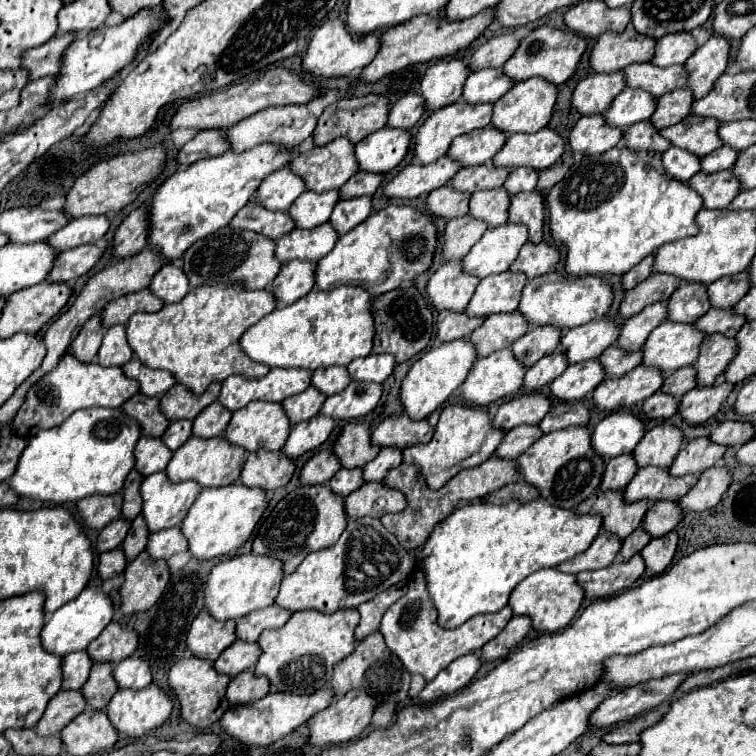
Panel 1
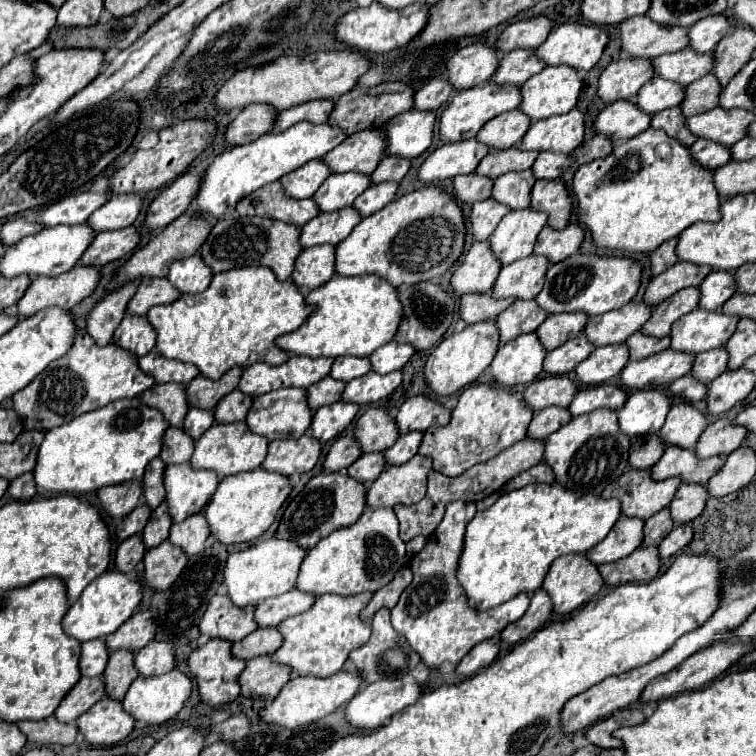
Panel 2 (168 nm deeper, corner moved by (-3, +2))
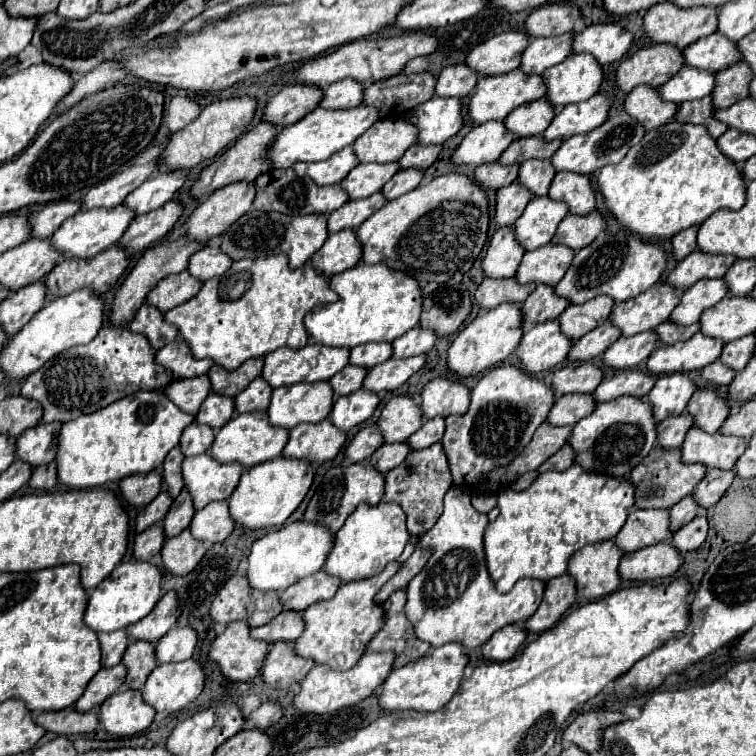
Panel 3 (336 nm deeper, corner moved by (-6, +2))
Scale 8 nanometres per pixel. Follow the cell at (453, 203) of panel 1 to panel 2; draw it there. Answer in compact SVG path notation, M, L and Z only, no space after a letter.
M476 172L462 174L454 178L454 194L460 202L478 202L490 198L490 188L494 186L492 178L480 176Z

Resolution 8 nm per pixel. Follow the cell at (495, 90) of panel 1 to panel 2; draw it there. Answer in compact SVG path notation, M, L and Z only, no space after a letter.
M518 48L512 52L506 52L500 60L500 66L490 82L494 84L516 84L520 86L530 76L542 72L546 64L540 58L534 58L534 50L530 48Z

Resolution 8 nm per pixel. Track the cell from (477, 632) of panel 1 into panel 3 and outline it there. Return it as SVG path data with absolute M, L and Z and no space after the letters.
M451 486L445 494L445 510L437 524L421 534L419 546L425 550L431 550L431 558L427 560L425 568L409 582L407 586L407 604L405 604L405 616L413 624L415 636L419 640L429 642L433 648L439 648L449 642L459 642L465 650L473 650L483 646L493 632L525 622L541 604L543 588L541 582L533 582L533 578L525 578L525 582L517 582L509 594L497 594L493 590L493 582L489 582L489 574L485 570L485 558L483 558L483 546L481 546L481 534L487 526L487 514L477 512L471 506L471 494L465 488Z

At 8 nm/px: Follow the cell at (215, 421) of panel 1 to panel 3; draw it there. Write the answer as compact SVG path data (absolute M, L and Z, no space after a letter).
M255 378L243 392L235 396L235 410L243 412L263 412L269 406L271 386L265 384L261 378Z

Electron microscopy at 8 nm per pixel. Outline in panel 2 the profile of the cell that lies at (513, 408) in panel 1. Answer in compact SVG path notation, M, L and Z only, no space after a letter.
M546 376L524 390L524 402L534 410L548 406L568 406L578 392L578 384L566 376Z

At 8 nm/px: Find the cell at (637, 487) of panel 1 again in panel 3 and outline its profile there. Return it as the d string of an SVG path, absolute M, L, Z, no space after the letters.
M689 428L685 442L681 444L681 462L683 464L701 462L707 468L731 470L737 458L745 452L745 446L747 440L743 438L721 436L719 432L705 434L703 430Z

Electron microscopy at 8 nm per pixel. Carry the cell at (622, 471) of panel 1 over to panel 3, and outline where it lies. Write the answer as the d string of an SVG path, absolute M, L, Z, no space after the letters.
M683 412L677 418L667 418L657 424L657 446L665 450L679 448L687 430L691 428L691 418Z

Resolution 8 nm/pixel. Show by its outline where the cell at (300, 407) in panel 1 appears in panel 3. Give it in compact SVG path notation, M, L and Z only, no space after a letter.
M345 366L341 372L337 372L329 384L335 392L335 398L337 396L347 396L347 394L353 394L361 388L361 382L365 378L367 370L361 370L359 366Z

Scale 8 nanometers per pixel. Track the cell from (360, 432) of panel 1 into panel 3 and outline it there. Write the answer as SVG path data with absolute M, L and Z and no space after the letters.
M395 396L391 398L377 420L377 428L383 434L383 442L405 442L413 432L423 426L423 414L413 398Z

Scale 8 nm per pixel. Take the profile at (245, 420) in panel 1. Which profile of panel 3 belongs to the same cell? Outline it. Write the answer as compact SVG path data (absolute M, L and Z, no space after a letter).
M315 382L315 384L293 384L275 388L271 394L271 404L267 408L269 424L279 426L285 430L291 430L303 422L321 422L327 418L329 410L333 406L333 390L329 390L329 382Z

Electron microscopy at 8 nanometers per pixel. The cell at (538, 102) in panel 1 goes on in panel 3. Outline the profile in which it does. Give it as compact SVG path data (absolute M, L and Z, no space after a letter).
M571 54L559 66L551 66L541 74L547 94L545 100L553 108L579 104L597 94L603 82L603 70L591 54Z

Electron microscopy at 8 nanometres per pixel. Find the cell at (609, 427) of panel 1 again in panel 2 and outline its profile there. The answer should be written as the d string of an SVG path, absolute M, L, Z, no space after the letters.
M658 388L636 390L630 394L626 406L618 410L620 430L628 436L656 434L664 422L674 400Z

